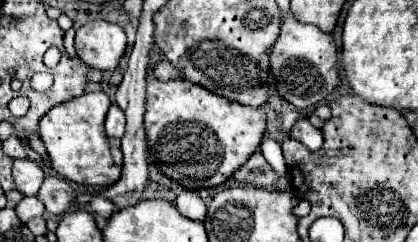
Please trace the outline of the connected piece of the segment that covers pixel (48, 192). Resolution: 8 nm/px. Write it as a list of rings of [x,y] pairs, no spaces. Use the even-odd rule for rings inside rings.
[[[47,175],[37,197],[45,203],[45,209],[51,215],[65,215],[75,199],[73,189],[65,179],[59,179],[59,175]]]

